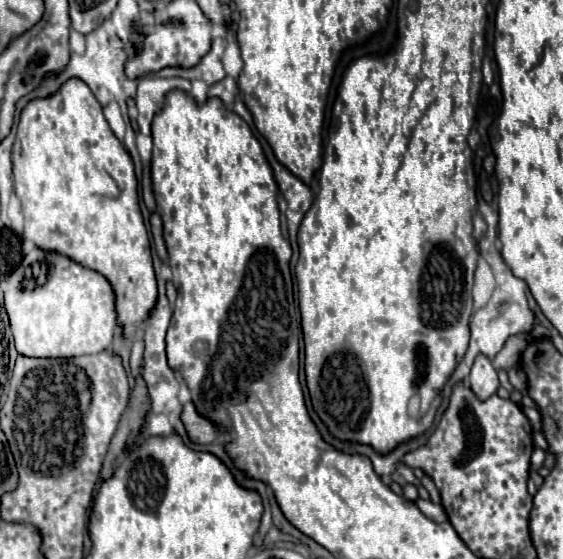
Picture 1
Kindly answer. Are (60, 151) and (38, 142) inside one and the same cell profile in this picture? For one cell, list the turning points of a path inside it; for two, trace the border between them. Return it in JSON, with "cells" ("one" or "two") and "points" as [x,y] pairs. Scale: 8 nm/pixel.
{"cells":"one","points":[[48,149]]}

